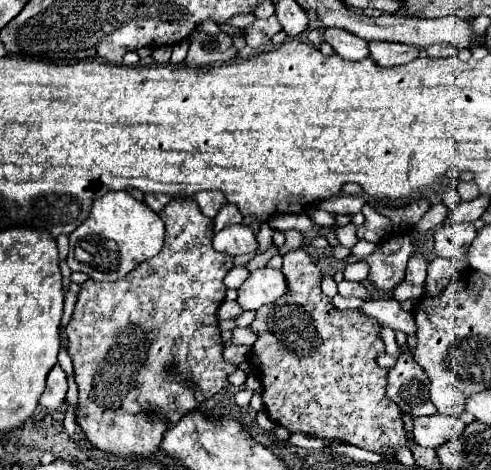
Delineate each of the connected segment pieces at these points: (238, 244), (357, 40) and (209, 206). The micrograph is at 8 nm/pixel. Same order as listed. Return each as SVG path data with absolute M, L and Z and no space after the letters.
M229 225L227 229L221 229L213 237L215 251L227 253L227 255L243 255L253 253L257 249L257 239L251 227L247 225Z
M329 27L323 33L325 41L333 47L333 51L345 59L351 61L361 61L369 55L367 49L367 41L363 41L361 37L345 31L345 29L337 29L337 27Z
M201 191L197 195L193 195L193 199L199 203L199 209L203 211L203 215L207 217L215 217L217 211L227 203L225 195L221 191Z

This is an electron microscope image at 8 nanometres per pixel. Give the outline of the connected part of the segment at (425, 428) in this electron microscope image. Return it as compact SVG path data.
M431 415L431 417L415 417L415 443L421 447L441 447L443 443L457 439L465 425L459 417L445 417L445 415Z

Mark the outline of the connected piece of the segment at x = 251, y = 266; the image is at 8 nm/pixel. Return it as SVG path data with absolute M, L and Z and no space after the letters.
M273 245L273 247L271 247L269 251L265 251L263 255L259 255L259 257L253 257L253 259L251 259L251 261L249 261L245 267L247 267L249 271L255 271L255 269L263 269L263 267L267 265L267 261L269 261L269 259L275 255L275 251L277 251L277 247Z

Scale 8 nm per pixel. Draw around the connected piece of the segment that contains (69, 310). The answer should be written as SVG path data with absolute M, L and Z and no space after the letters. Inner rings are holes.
M69 291L65 295L65 311L63 311L63 319L61 319L61 329L65 329L69 325L71 315L73 315L73 309L75 309L75 301L77 301L77 295Z

